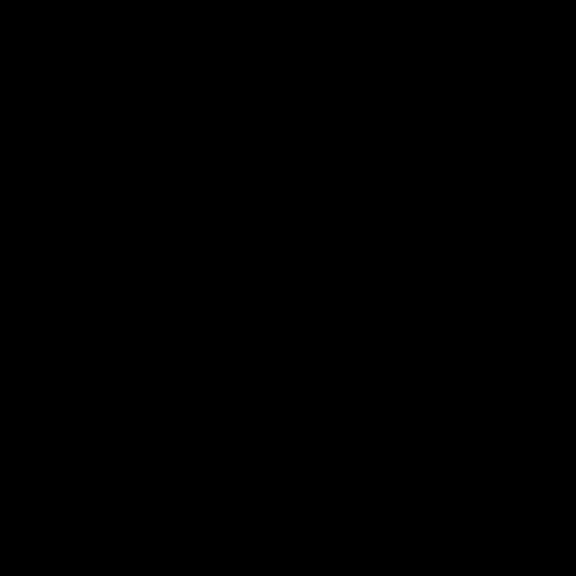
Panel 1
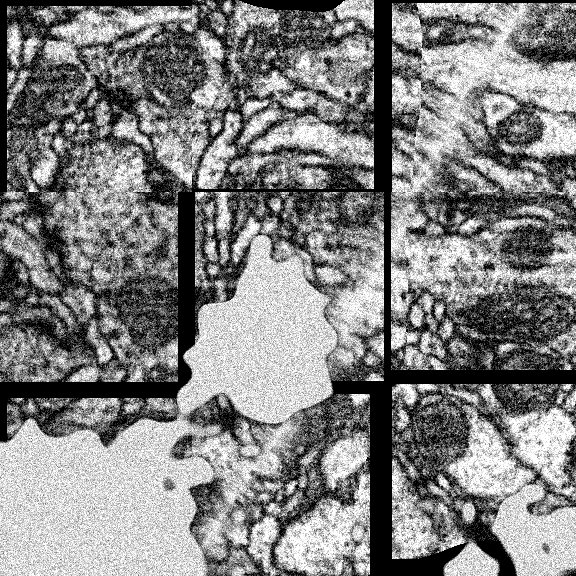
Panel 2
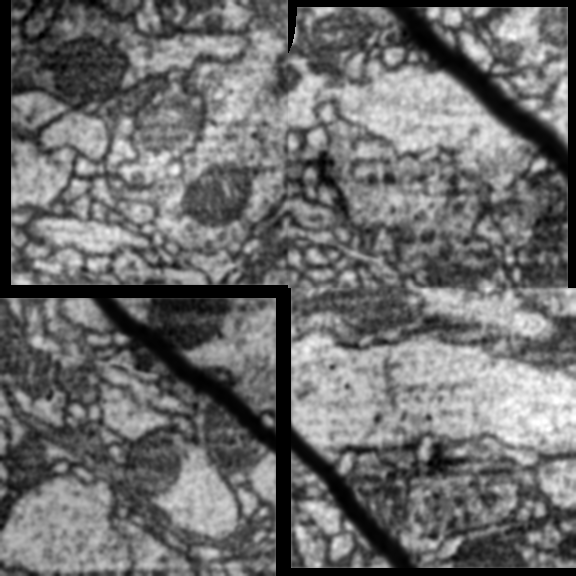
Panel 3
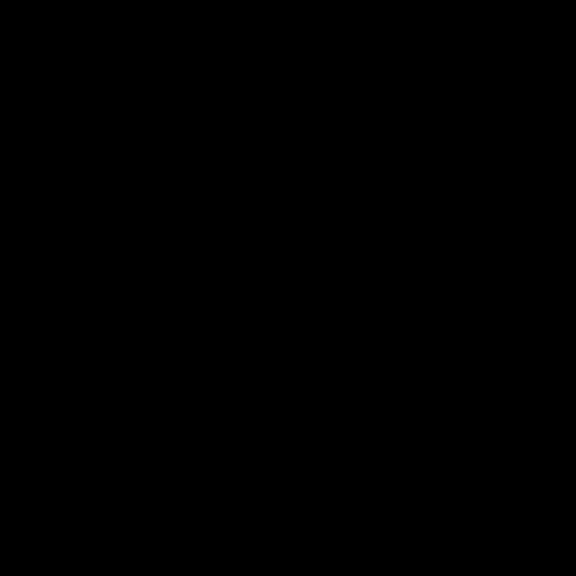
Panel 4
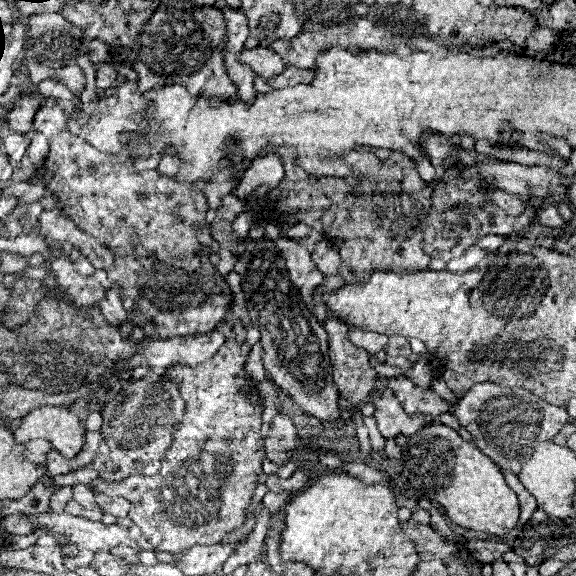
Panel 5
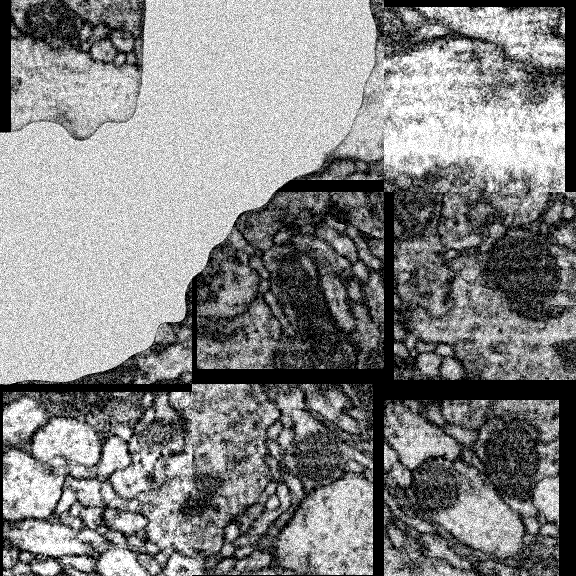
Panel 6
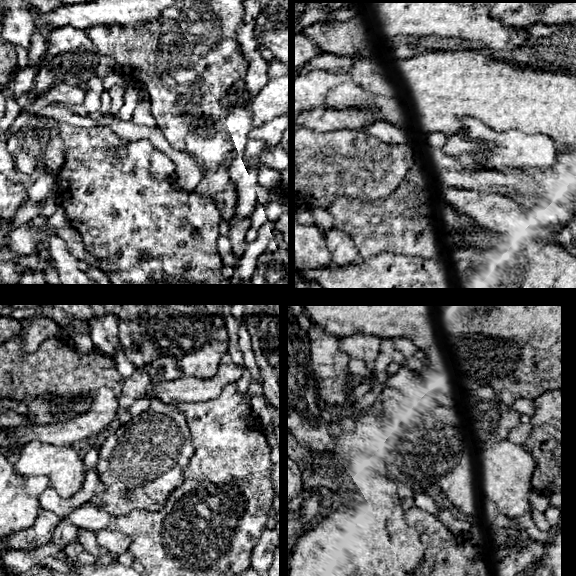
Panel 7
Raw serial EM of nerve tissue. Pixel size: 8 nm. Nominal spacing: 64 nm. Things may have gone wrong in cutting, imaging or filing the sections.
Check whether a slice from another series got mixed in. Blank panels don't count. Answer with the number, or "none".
none

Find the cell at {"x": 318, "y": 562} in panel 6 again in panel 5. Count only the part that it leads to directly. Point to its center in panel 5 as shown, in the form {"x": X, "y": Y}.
{"x": 339, "y": 526}

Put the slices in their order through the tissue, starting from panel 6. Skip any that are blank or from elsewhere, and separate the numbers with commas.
6, 3, 5, 7, 2

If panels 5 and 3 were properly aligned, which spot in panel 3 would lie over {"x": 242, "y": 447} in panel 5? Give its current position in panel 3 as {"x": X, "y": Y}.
{"x": 272, "y": 149}

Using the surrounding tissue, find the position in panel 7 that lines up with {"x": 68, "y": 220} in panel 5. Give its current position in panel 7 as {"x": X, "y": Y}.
{"x": 78, "y": 237}

